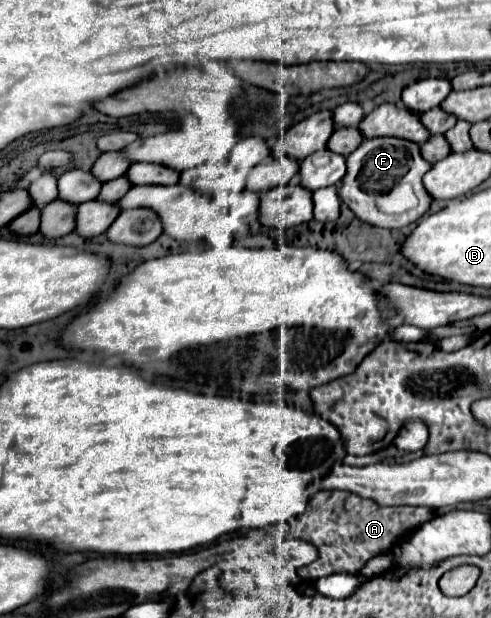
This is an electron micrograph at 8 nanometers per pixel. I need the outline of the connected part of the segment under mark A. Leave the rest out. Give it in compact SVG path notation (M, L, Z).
M345 490L317 492L311 504L315 508L303 516L293 518L289 530L289 536L311 542L319 552L319 560L299 568L299 576L307 580L315 580L319 576L329 576L337 572L353 574L361 566L365 566L371 558L389 552L391 544L395 544L407 532L429 522L435 516L431 508L403 508L403 506L383 508L373 500L363 500L361 496L355 496L353 492L345 492Z

